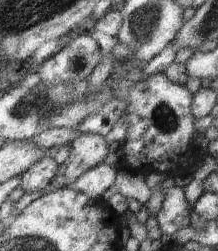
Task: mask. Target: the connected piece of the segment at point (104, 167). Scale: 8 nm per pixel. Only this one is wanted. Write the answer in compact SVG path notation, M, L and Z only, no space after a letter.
M112 160L105 161L82 174L80 180L76 180L72 187L92 198L99 198L110 186L116 184L116 178L118 178L118 170L112 165Z

